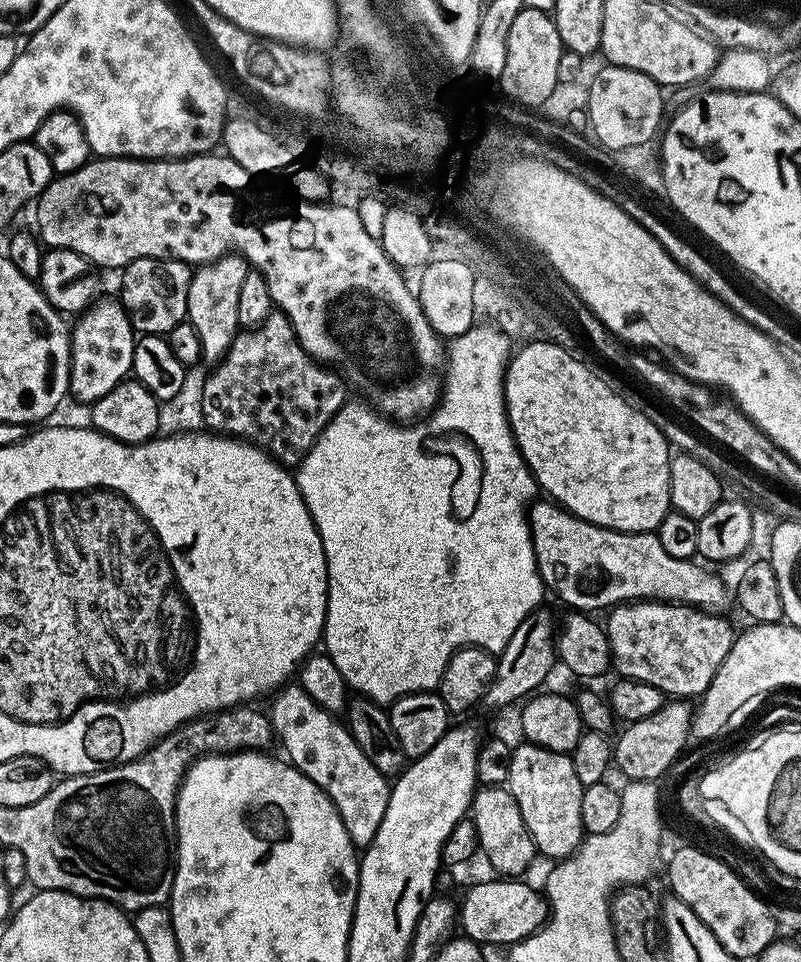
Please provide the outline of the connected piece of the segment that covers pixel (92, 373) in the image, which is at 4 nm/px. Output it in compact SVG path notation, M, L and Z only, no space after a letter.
M119 299L97 301L83 313L71 331L71 378L69 393L85 404L91 404L120 384L132 369L133 346L136 331L129 320L128 312Z

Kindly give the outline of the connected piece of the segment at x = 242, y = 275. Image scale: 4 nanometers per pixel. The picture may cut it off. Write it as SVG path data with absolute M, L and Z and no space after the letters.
M229 254L214 263L201 265L191 278L187 295L187 321L195 326L202 342L202 358L205 363L217 363L232 345L239 332L238 301L250 265L243 256Z

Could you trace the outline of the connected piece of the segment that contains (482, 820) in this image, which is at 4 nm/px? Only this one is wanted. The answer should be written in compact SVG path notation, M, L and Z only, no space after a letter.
M477 787L472 797L470 819L476 828L479 851L488 855L488 864L496 871L493 873L504 878L523 877L524 871L531 866L532 859L537 859L538 853L526 822L522 822L522 810L518 810L507 787Z

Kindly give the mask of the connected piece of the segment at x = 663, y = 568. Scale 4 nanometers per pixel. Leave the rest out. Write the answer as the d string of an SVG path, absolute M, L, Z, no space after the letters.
M537 499L527 509L528 529L532 531L536 565L545 589L551 595L553 592L562 603L569 604L569 609L596 614L599 608L608 610L625 602L644 601L671 602L713 614L727 613L728 604L730 608L730 592L729 589L728 592L724 589L723 582L710 569L703 568L708 566L703 563L696 564L695 559L670 558L656 532L619 532L613 528L603 528L579 520L551 499L543 499Z

